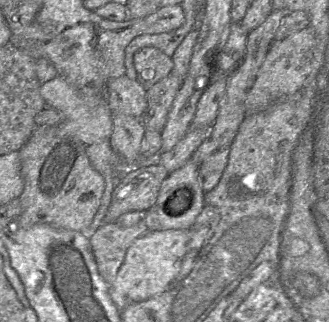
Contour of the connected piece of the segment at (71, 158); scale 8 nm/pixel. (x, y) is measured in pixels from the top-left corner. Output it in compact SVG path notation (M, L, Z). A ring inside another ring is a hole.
M57 126L36 127L29 140L18 151L20 172L24 181L24 189L19 199L21 213L18 224L22 228L30 228L35 224L48 224L53 227L86 232L100 206L105 181L102 175L90 164L85 152L86 146L77 138L62 135Z

